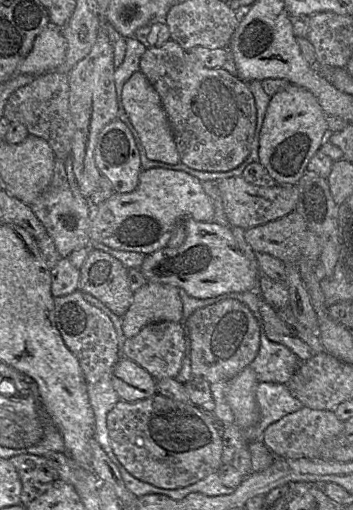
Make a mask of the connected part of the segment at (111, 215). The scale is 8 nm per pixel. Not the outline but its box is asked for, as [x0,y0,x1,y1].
[88,167,213,256]

